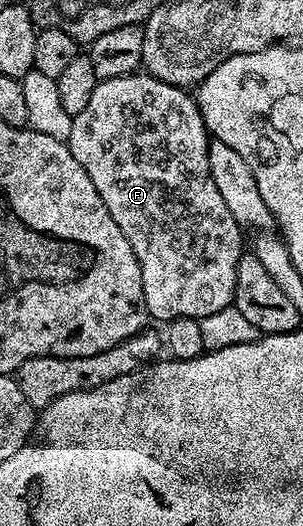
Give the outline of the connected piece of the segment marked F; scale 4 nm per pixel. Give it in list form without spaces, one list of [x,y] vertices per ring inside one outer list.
[[[146,73],[122,75],[112,79],[100,79],[99,84],[93,89],[85,109],[77,113],[71,120],[71,132],[65,141],[67,148],[77,157],[77,165],[89,173],[89,181],[93,181],[97,193],[101,193],[101,201],[105,201],[105,209],[113,213],[113,221],[121,228],[121,233],[129,237],[129,245],[133,245],[133,253],[137,253],[137,261],[141,265],[141,285],[145,289],[145,305],[148,316],[152,320],[163,319],[170,321],[177,317],[201,319],[211,313],[217,313],[233,303],[235,297],[235,281],[237,279],[237,265],[239,259],[245,254],[241,226],[229,213],[229,205],[221,198],[217,185],[213,185],[213,177],[209,171],[209,132],[201,113],[199,105],[184,88],[174,87],[165,81],[155,79]]]

